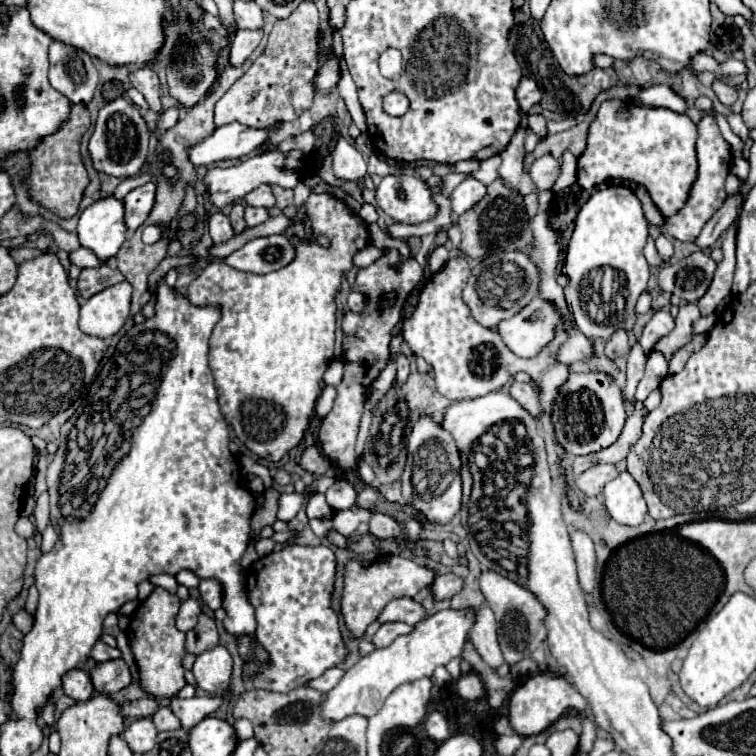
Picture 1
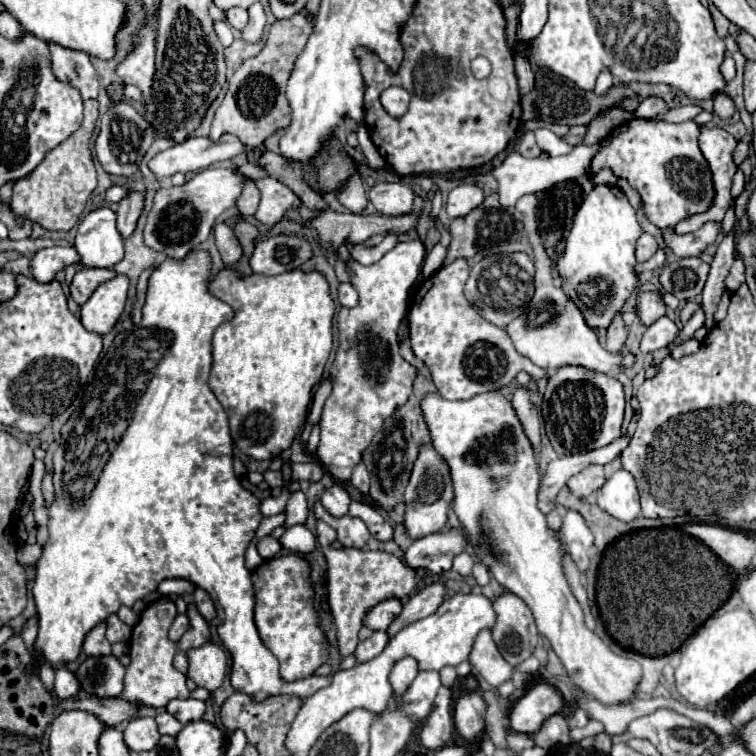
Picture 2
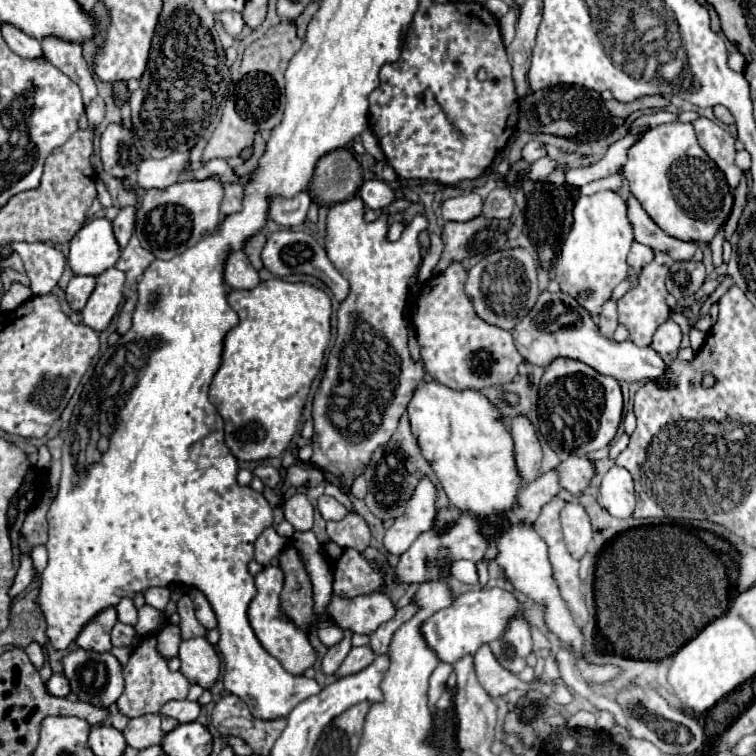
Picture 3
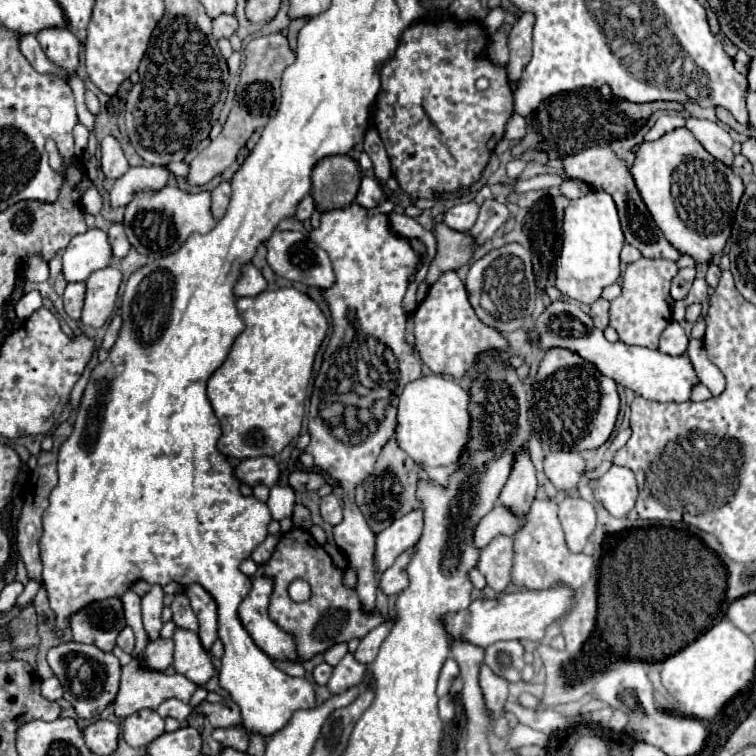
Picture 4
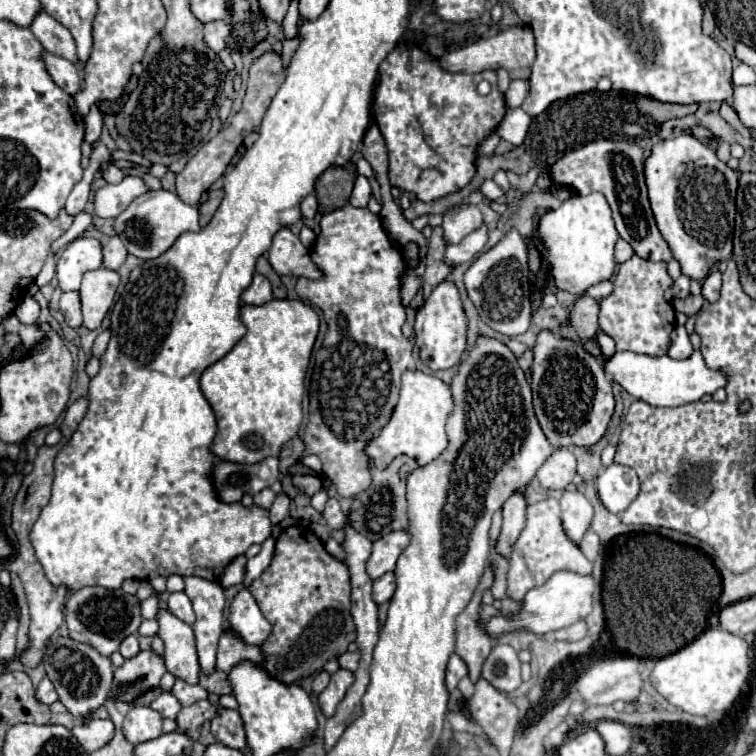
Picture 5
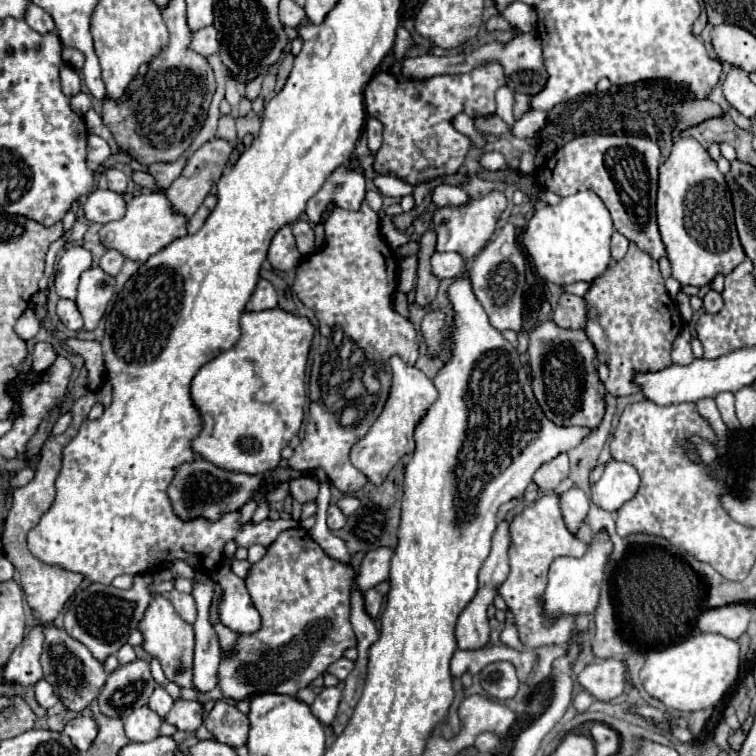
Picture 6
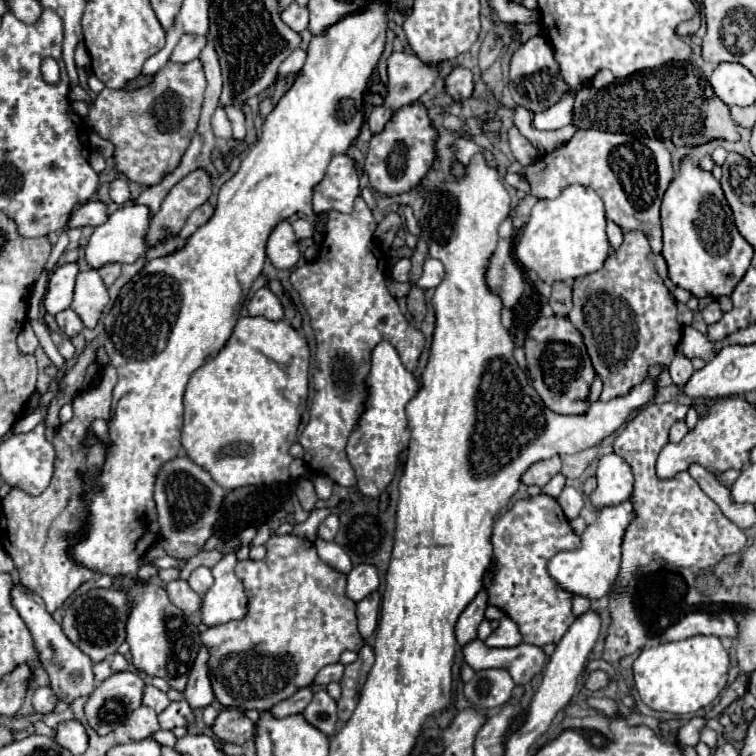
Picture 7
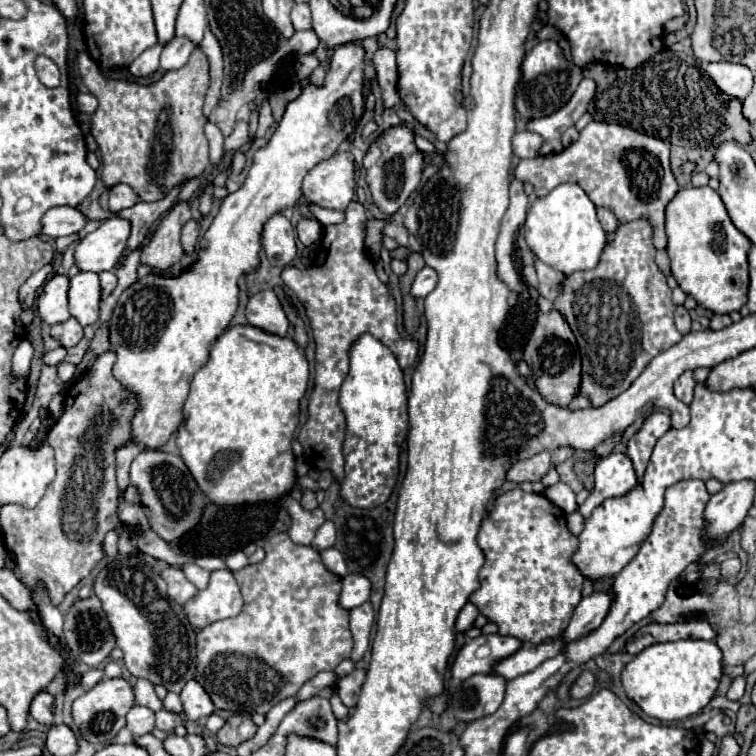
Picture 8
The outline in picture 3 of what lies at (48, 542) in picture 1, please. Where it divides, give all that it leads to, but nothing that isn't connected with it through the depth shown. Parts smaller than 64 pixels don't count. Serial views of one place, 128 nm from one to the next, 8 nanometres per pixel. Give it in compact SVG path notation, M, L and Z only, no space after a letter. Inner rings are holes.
M22 556L22 558L20 558L20 570L18 570L16 578L14 578L12 588L8 590L8 596L10 596L10 598L18 598L18 596L30 586L32 576L34 576L32 560L30 560L30 556Z

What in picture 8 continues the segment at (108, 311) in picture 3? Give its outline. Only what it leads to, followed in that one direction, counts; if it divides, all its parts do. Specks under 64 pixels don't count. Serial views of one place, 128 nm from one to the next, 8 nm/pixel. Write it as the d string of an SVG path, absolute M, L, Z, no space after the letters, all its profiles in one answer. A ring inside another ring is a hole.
M78 272L76 276L70 278L68 310L70 310L70 316L80 322L80 326L88 326L98 320L100 282L96 274Z

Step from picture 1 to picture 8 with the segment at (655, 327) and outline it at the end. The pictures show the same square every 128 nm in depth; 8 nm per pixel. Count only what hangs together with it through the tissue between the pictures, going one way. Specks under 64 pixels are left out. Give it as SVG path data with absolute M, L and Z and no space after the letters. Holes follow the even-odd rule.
M690 370L684 372L684 374L676 380L676 384L674 384L674 394L676 394L676 398L682 400L684 404L690 404L690 402L692 402L694 386L696 386L696 382L694 382L694 378L692 378L692 372L690 372Z

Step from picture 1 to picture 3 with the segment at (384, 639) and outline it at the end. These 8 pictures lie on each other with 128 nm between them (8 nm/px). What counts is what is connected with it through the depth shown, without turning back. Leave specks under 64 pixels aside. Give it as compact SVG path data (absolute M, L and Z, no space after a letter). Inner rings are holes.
M362 646L362 648L352 648L346 656L346 660L340 664L340 668L336 670L336 678L346 678L350 674L356 674L360 670L364 670L368 664L374 662L374 654L372 650L368 650L368 646Z

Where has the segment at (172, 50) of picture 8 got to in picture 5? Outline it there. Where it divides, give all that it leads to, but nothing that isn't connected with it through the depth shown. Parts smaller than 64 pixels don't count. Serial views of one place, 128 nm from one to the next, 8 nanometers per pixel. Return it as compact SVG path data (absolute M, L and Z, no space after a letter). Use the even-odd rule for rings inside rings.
M224 20L204 24L204 44L216 54L226 48L224 38L228 38L228 24Z

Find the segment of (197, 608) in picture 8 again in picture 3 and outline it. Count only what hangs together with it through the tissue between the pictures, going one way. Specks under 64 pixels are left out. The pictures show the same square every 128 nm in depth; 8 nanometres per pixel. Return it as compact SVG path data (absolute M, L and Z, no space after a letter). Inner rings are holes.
M266 566L262 568L262 572L256 576L256 596L252 598L250 606L248 606L248 620L250 626L256 634L256 638L260 640L260 644L264 646L264 650L268 654L272 654L286 672L290 674L302 674L306 668L310 668L316 660L316 652L308 642L308 636L298 630L296 626L290 626L290 620L284 618L282 610L280 610L280 592L282 592L282 580L284 574L278 566Z

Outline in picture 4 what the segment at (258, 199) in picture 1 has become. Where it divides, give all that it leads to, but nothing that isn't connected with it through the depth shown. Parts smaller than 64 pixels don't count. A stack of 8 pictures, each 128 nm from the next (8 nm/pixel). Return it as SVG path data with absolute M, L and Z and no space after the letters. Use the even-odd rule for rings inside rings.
M222 182L222 184L218 184L210 194L212 194L212 216L216 218L216 220L220 220L224 214L226 214L226 208L228 208L228 202L230 202L230 192L232 192L232 188L230 188L230 184L228 182Z

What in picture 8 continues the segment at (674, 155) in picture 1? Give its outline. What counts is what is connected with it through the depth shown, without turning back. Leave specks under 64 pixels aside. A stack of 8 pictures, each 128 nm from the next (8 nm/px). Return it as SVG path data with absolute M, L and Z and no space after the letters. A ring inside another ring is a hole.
M682 188L676 198L668 204L666 210L666 234L668 234L668 256L672 260L672 274L678 280L678 286L692 296L698 306L714 314L730 314L740 310L748 302L748 250L750 240L732 224L726 206L716 190L704 188Z

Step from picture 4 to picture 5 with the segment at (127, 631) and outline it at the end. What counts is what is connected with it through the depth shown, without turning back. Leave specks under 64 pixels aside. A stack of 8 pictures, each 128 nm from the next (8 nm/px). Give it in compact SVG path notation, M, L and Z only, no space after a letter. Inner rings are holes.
M132 634L132 636L128 636L122 644L120 644L120 654L124 656L124 658L132 658L132 656L136 656L140 652L140 648L138 648L138 638Z

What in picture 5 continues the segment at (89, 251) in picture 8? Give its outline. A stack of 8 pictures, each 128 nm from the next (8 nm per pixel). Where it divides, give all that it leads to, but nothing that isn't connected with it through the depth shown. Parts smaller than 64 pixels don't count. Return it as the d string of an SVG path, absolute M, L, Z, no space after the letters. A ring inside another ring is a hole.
M158 190L158 192L146 192L128 206L116 220L114 220L114 234L122 240L126 246L128 254L142 258L142 260L152 260L164 254L176 238L184 232L198 232L198 206L188 206L184 204L174 192L168 190Z

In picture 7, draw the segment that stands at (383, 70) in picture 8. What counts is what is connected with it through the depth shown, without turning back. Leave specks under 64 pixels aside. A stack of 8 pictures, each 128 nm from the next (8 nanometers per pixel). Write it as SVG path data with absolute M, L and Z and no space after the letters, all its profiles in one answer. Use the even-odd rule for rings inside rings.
M392 52L386 64L388 92L384 96L384 102L380 106L374 106L372 114L368 116L368 124L374 134L378 134L384 128L384 124L392 118L396 110L416 102L424 92L428 92L434 86L440 72L440 68L424 66L410 52Z

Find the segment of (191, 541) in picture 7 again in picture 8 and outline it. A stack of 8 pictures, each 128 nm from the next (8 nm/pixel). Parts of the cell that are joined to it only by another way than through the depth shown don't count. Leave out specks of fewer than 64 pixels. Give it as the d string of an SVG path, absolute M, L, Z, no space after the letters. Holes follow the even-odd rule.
M142 450L130 466L130 484L140 494L140 504L150 520L150 528L168 544L176 544L188 530L192 530L204 508L204 494L196 486L186 464L176 454L166 454L160 450Z

